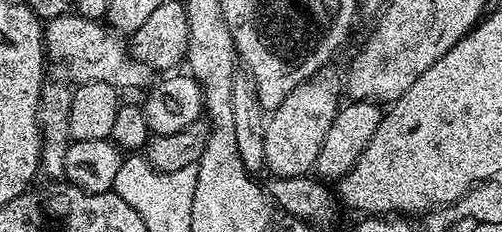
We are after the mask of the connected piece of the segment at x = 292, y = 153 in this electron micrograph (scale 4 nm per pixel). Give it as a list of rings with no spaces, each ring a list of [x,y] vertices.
[[[327,67],[311,77],[279,105],[267,118],[264,133],[265,168],[273,177],[305,176],[316,164],[324,139],[339,109],[344,95],[344,77],[334,67]]]

